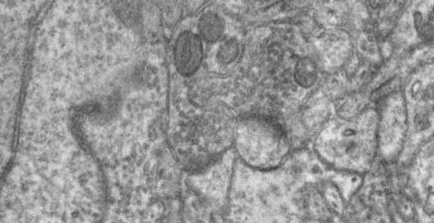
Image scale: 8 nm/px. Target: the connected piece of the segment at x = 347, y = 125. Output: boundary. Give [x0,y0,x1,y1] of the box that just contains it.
[311,104,380,175]

